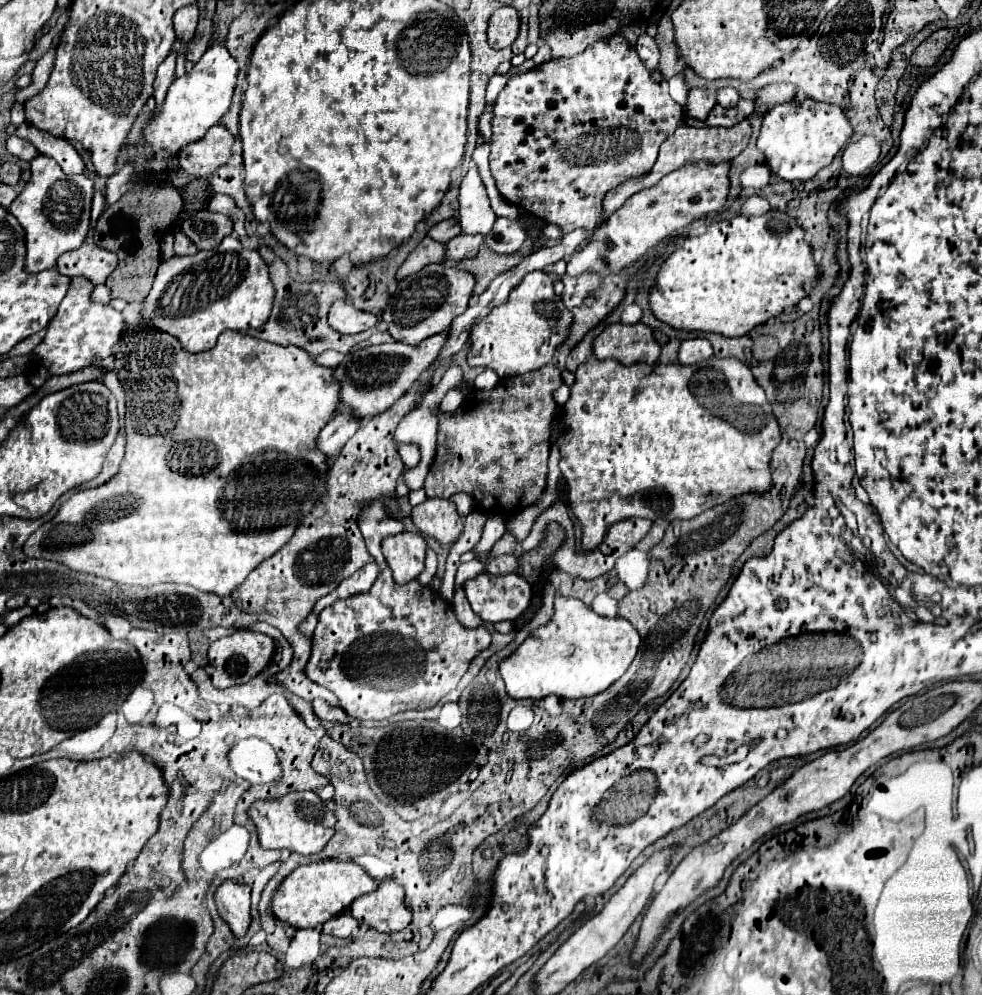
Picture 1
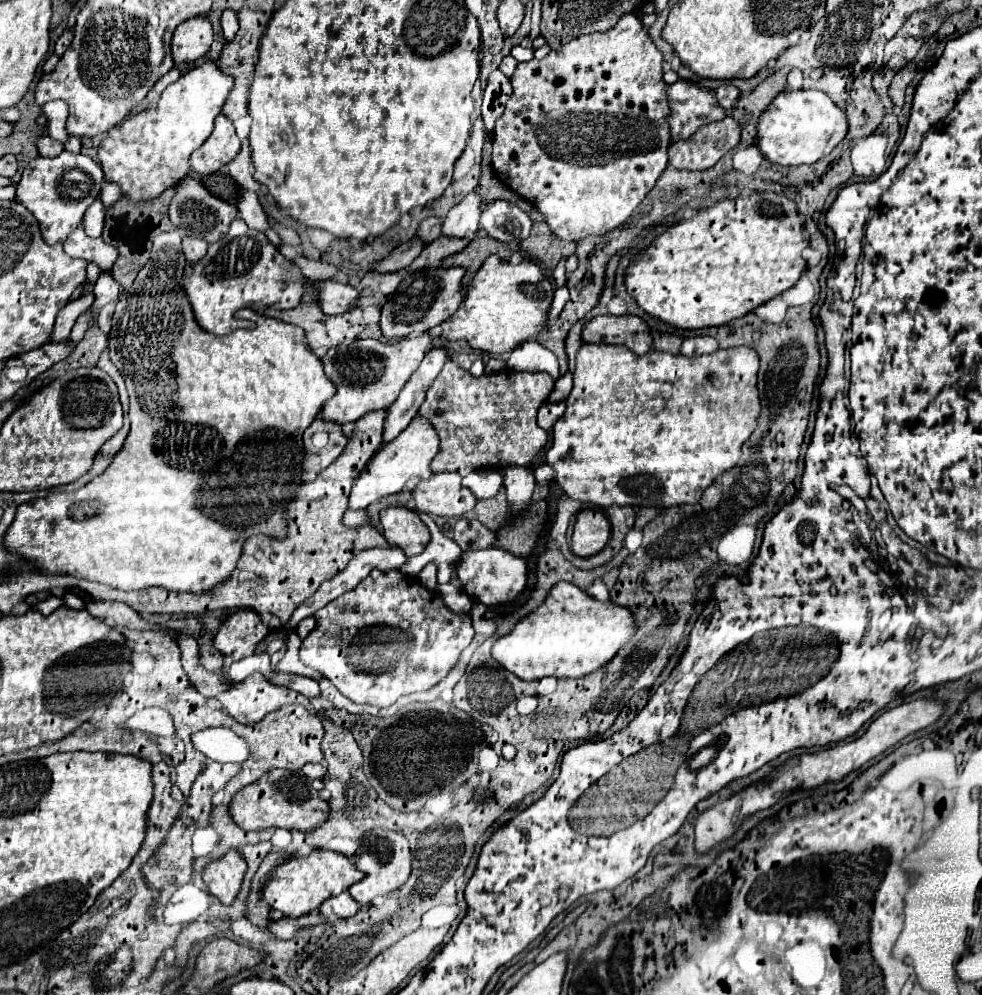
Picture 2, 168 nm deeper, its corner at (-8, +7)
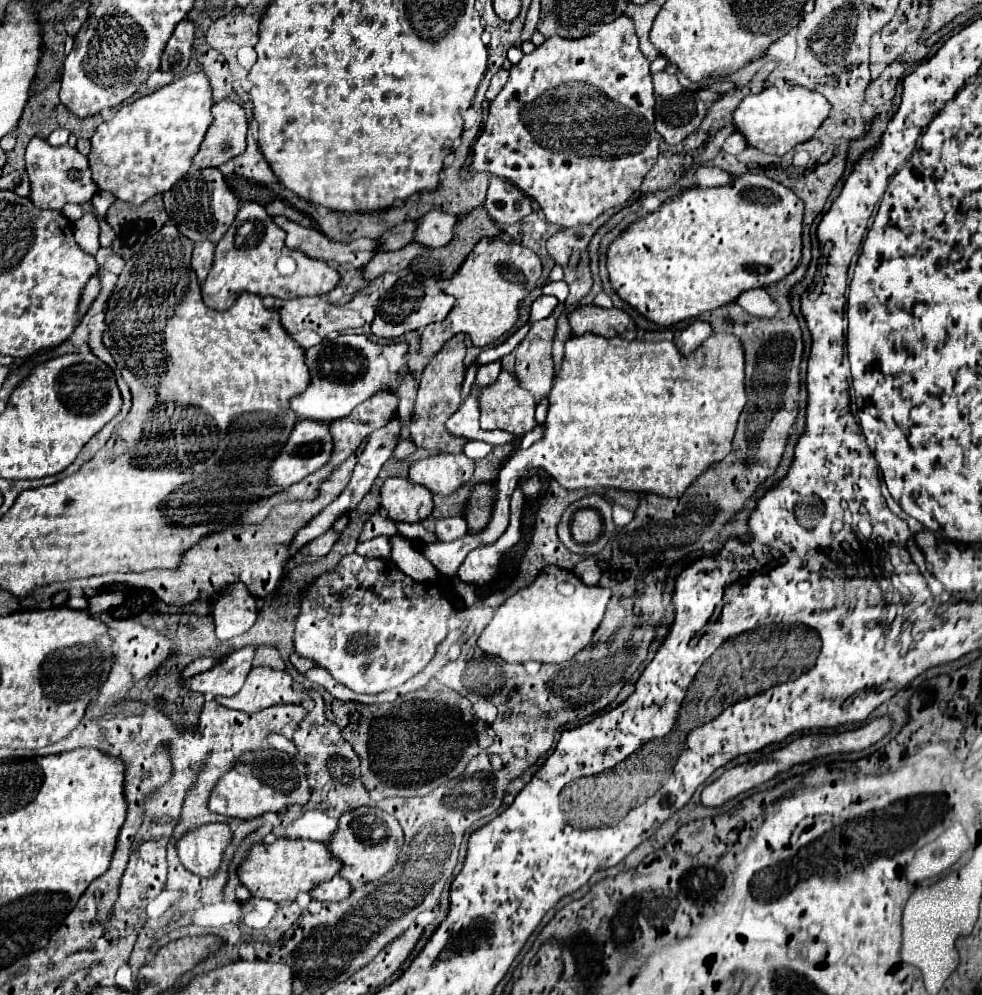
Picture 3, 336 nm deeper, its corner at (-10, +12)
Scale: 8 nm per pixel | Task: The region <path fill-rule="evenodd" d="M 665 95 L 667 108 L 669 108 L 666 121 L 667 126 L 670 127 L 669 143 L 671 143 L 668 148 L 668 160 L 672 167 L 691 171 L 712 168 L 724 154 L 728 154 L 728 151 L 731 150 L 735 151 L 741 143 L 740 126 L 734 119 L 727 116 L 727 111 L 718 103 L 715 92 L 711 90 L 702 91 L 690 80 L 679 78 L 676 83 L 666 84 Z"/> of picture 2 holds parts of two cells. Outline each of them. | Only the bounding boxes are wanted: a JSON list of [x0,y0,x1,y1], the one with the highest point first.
[[665,78,727,143],[668,116,740,171]]

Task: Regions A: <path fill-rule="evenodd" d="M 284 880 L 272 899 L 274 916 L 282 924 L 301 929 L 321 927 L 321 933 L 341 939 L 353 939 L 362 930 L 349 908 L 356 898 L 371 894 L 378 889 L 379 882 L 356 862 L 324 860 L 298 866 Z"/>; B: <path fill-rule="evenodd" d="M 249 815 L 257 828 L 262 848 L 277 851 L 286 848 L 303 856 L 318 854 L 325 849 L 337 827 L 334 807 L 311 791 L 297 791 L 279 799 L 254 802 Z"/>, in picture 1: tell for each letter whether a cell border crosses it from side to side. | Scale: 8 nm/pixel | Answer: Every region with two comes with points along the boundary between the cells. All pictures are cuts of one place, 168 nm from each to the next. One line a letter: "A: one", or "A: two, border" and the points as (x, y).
A: two, border (349, 913), (340, 913), (320, 926)
B: one

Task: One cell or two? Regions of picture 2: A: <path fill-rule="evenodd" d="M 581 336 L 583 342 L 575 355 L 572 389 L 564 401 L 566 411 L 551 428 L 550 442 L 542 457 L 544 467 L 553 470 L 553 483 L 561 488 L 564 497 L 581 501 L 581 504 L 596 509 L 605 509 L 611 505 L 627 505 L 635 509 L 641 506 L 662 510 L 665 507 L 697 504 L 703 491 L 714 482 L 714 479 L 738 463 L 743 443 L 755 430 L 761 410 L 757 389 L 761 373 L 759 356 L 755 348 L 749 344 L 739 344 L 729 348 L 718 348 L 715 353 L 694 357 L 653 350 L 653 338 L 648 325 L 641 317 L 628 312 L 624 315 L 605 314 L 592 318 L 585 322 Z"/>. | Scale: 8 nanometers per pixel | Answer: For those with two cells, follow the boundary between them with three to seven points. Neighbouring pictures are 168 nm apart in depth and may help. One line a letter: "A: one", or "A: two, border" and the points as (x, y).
A: two, border (583, 342), (621, 344), (636, 354), (644, 354), (648, 350), (652, 350)

